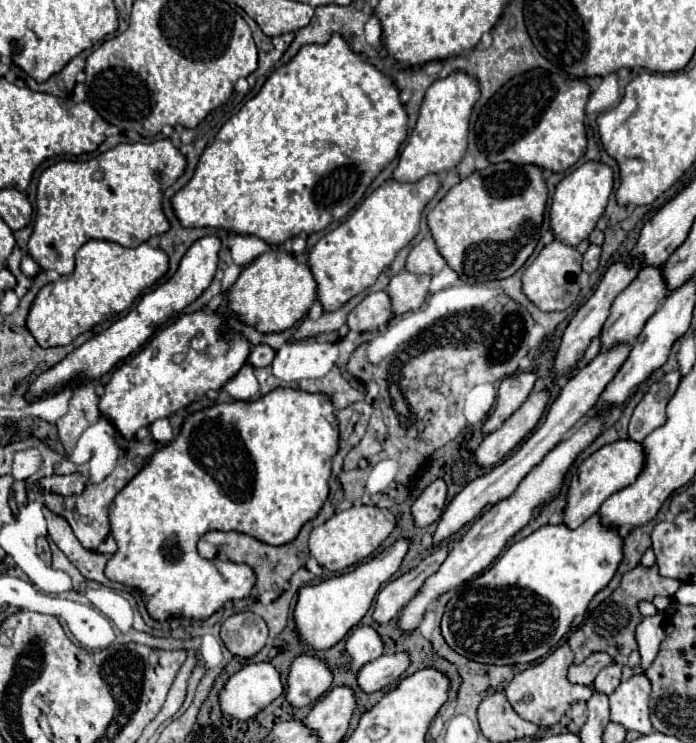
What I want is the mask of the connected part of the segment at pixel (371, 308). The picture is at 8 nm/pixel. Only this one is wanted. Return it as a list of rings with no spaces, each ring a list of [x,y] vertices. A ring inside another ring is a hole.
[[[387,291],[369,293],[351,313],[347,325],[351,331],[373,331],[391,319],[391,299]]]

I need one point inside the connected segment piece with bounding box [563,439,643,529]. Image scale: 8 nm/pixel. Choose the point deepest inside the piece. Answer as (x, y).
(613, 467)

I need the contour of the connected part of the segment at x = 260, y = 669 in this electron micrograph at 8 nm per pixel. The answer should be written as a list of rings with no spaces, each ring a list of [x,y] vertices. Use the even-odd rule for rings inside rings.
[[[251,663],[227,679],[219,691],[223,715],[247,721],[283,693],[283,683],[271,663]]]

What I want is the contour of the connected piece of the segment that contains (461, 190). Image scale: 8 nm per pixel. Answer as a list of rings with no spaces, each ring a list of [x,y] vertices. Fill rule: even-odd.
[[[495,163],[483,171],[475,171],[455,187],[429,211],[427,223],[439,253],[447,265],[457,271],[459,279],[467,283],[487,283],[493,279],[511,277],[523,267],[531,257],[539,241],[539,229],[543,225],[543,215],[547,207],[547,185],[543,171],[537,165],[515,165],[515,163]]]

